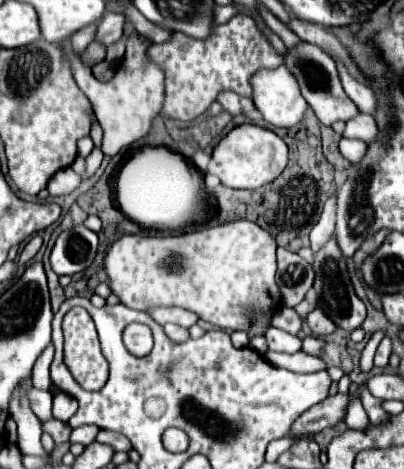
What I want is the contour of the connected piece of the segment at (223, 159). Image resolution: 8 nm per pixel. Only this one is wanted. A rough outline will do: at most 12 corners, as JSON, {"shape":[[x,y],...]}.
{"shape":[[239,124],[207,172],[227,188],[261,188],[287,166],[271,130]]}

